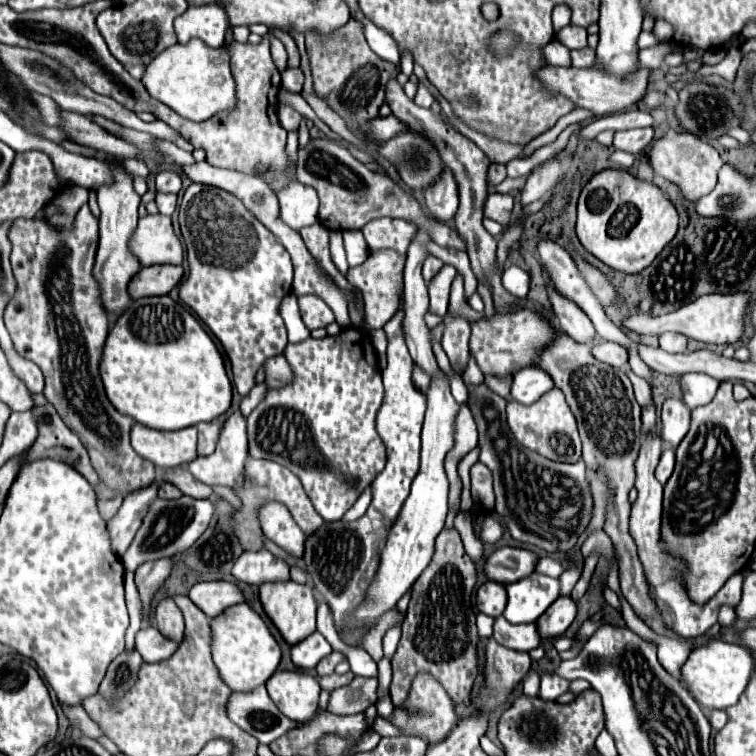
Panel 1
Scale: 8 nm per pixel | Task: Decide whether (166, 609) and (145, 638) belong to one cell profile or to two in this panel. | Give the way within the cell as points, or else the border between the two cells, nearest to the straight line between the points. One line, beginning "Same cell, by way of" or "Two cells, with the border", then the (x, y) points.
Two cells, with the border (153, 624), (158, 628), (158, 631), (162, 635), (164, 635), (164, 637), (166, 637), (166, 639), (169, 639), (170, 641), (175, 641), (179, 646)

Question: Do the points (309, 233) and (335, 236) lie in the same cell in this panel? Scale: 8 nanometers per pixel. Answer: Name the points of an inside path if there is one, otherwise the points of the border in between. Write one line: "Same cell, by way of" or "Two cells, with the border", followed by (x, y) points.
Two cells, with the border (329, 230), (329, 248), (332, 261), (334, 262), (336, 269), (339, 269), (340, 273), (346, 276)

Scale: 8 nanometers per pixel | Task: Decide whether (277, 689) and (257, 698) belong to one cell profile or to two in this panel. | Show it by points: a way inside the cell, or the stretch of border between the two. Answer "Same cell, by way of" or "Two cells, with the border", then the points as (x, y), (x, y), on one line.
Two cells, with the border (265, 685), (268, 695), (276, 704), (276, 707), (289, 720), (301, 724)

